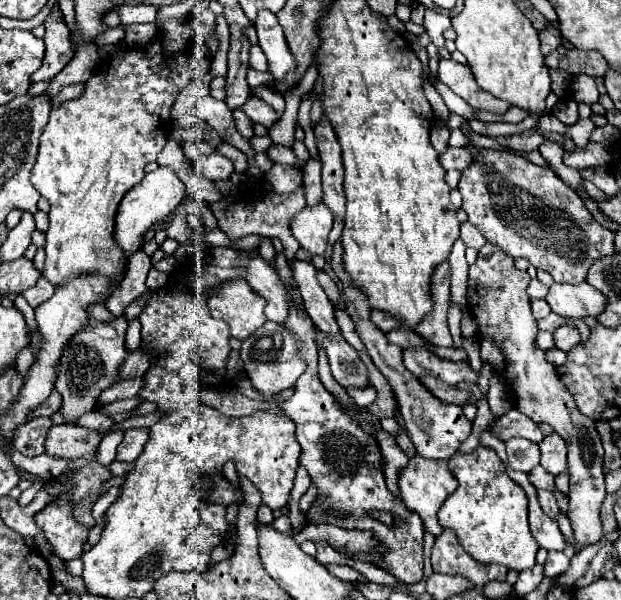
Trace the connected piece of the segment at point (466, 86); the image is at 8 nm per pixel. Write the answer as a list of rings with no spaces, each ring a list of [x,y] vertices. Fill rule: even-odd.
[[[441,58],[437,78],[439,78],[441,84],[449,86],[457,96],[461,96],[473,108],[489,110],[489,112],[495,112],[495,114],[503,114],[503,112],[509,110],[509,104],[505,104],[503,100],[483,92],[475,84],[475,78],[473,78],[469,66],[463,66],[455,60],[443,60]]]

